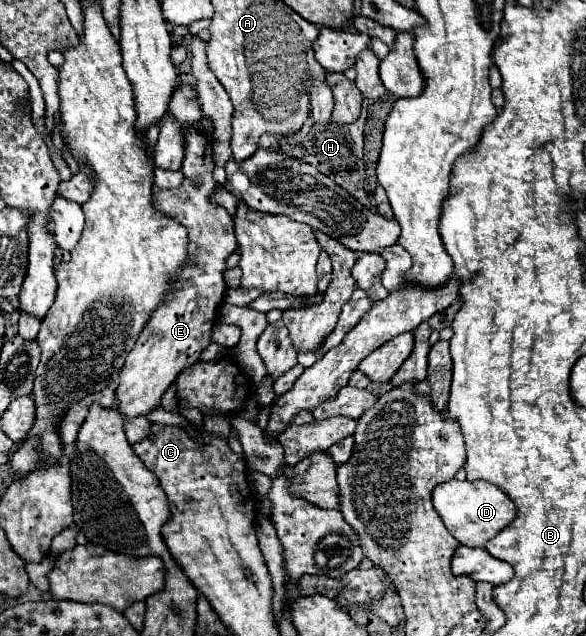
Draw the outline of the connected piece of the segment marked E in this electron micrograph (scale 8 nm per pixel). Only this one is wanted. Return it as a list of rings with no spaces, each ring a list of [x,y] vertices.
[[[195,131],[187,133],[187,155],[183,161],[183,183],[177,189],[155,191],[153,207],[165,215],[173,215],[177,223],[181,223],[189,231],[189,259],[181,271],[177,291],[171,293],[151,315],[145,325],[139,341],[131,349],[125,359],[123,369],[119,371],[119,383],[115,391],[117,411],[125,421],[135,417],[149,415],[155,407],[159,407],[163,393],[171,387],[177,375],[199,361],[201,351],[211,343],[211,327],[215,325],[217,307],[225,295],[225,261],[235,251],[237,239],[233,233],[233,219],[229,213],[213,205],[209,195],[215,189],[213,179],[213,159],[211,159],[211,141],[205,137],[197,137]]]

